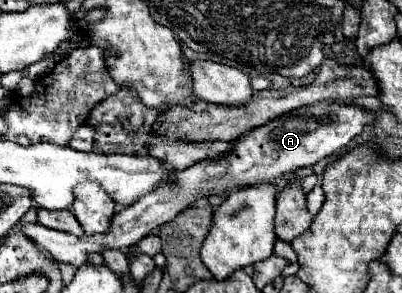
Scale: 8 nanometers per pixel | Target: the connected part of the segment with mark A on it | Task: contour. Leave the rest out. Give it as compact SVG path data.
M318 102L310 106L302 106L286 116L280 116L278 120L272 120L270 124L264 124L262 128L254 128L242 140L234 142L234 150L230 156L224 156L222 160L204 160L204 164L194 164L194 168L186 168L182 172L174 172L172 180L158 188L156 192L150 192L136 200L132 206L126 206L116 212L112 218L112 224L106 234L98 236L72 236L66 232L50 230L42 224L24 224L22 234L30 238L38 248L48 250L48 254L58 260L72 266L80 266L88 260L88 254L100 252L104 248L130 248L138 240L142 240L146 234L150 234L156 226L166 224L174 220L182 210L188 206L194 206L200 198L210 196L222 196L228 190L246 188L246 186L258 186L264 182L272 182L280 176L288 176L296 172L298 168L312 166L318 160L332 156L340 148L344 148L354 136L358 136L364 126L374 122L374 114L366 112L364 108L344 104L344 102Z

